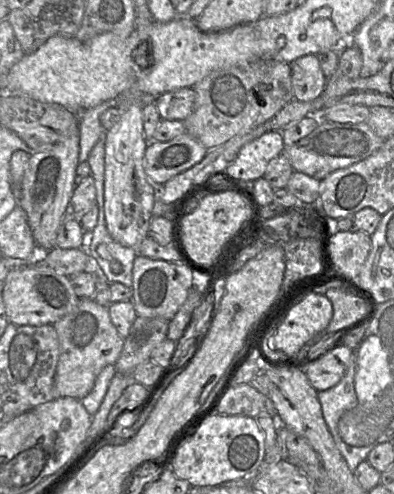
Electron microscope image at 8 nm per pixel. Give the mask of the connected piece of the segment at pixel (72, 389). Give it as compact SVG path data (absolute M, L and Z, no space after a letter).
M80 298L74 310L55 322L53 327L59 340L59 358L54 376L56 398L81 400L90 393L101 370L118 360L124 338L113 325L108 307L99 305L92 298Z

